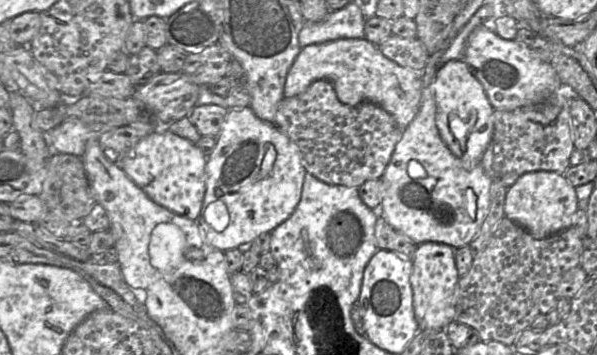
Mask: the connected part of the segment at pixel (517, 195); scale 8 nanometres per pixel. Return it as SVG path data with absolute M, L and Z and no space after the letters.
M533 171L521 175L508 188L504 204L505 217L525 228L536 239L570 228L577 210L575 187L563 174L551 171Z

